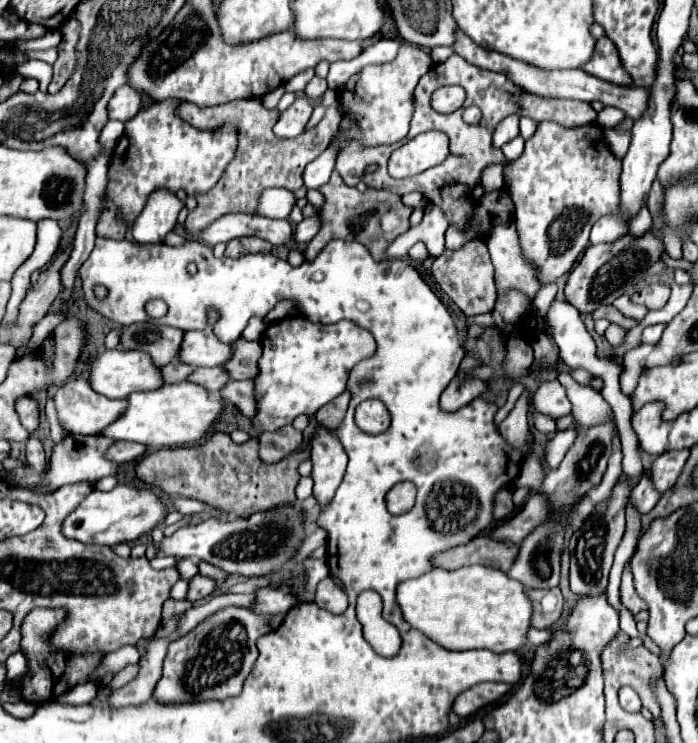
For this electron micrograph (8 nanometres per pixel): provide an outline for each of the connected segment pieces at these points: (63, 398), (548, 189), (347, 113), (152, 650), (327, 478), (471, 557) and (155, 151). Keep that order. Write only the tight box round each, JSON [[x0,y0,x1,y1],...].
[[52,377,126,435],[506,121,622,285],[332,43,432,153],[108,637,168,707],[312,427,348,511],[432,535,516,571],[106,99,236,225]]

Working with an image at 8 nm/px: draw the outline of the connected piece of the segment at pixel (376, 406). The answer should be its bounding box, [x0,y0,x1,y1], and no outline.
[354,399,391,435]

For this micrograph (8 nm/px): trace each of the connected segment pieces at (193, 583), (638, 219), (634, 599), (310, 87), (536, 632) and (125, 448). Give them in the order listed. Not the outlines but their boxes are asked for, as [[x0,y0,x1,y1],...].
[[186,575,216,603],[632,213,652,237],[620,563,647,613],[304,75,328,99],[528,629,550,645],[106,441,146,463]]

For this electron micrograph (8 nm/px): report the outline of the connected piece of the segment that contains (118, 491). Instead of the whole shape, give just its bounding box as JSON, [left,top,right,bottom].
[62,485,166,547]

